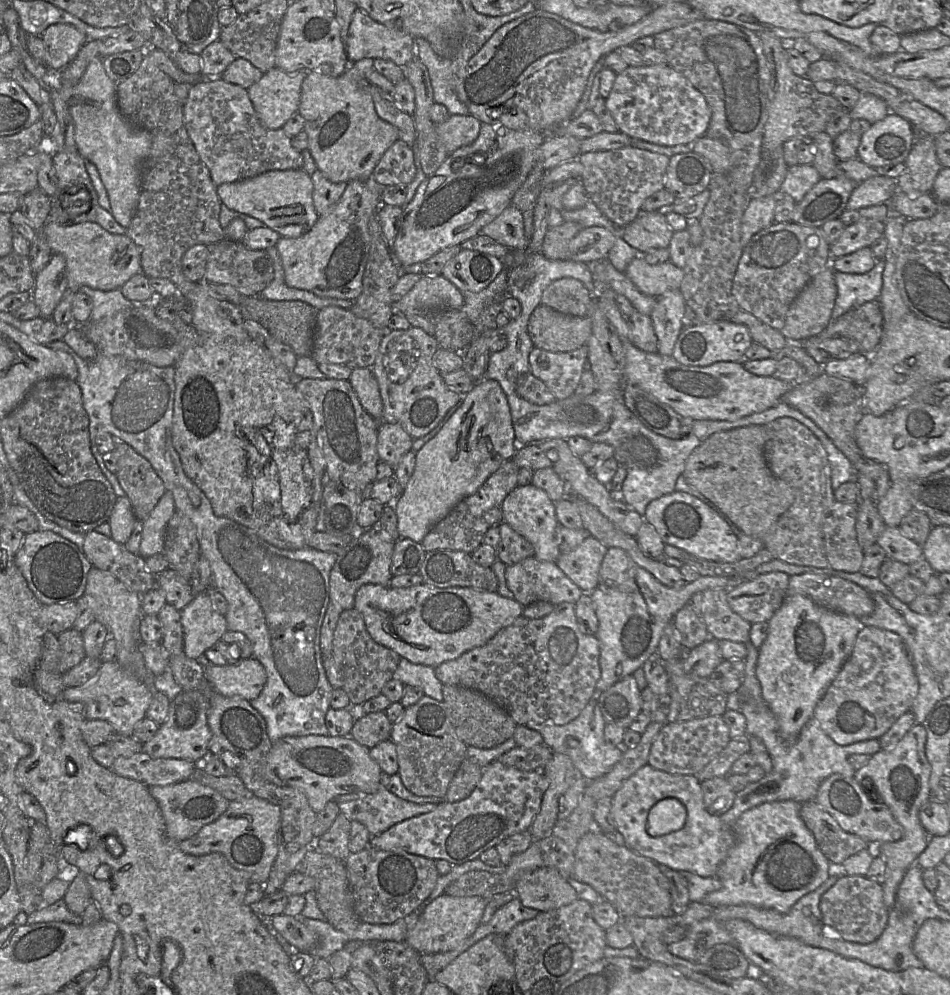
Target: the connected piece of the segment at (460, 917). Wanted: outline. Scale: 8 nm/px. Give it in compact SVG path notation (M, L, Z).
M445 894L438 896L426 906L412 928L408 930L405 942L420 954L453 950L475 932L481 922L486 901L479 896L455 897Z

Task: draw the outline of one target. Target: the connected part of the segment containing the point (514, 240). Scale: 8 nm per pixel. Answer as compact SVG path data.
M512 205L484 226L479 234L491 237L510 251L524 251L529 243L524 233L523 212Z

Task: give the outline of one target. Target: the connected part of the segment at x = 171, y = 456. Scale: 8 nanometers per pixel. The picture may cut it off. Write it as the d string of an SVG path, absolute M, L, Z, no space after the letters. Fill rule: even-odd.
M56 340L53 342L49 342L46 345L52 349L59 349L69 353L78 368L78 376L76 378L76 382L81 388L82 393L82 400L83 406L88 414L90 424L89 424L89 432L90 432L90 440L91 440L91 450L92 454L94 455L101 471L111 483L114 492L117 497L127 496L123 488L121 487L119 481L117 480L115 474L110 472L103 461L102 454L99 452L97 445L96 445L96 435L98 430L105 430L106 432L110 433L116 440L123 441L129 444L132 448L134 448L140 455L145 457L158 476L162 479L163 484L167 492L171 492L174 498L176 510L183 513L187 516L193 525L195 526L198 542L200 544L201 555L205 557L210 565L212 571L212 588L215 591L219 592L224 596L228 603L227 613L225 614L225 619L227 622L227 628L229 631L241 632L243 633L250 641L252 650L253 650L253 657L256 658L265 668L267 681L266 684L261 692L261 694L250 701L252 707L257 710L261 716L264 718L267 727L267 734L272 743L278 741L279 739L285 736L308 736L308 735L321 735L327 736L329 735L328 729L325 725L325 716L327 711L330 708L330 700L332 697L333 688L330 685L324 667L323 667L323 655L321 653L320 648L320 634L321 634L321 626L323 623L323 619L325 613L327 611L327 607L330 603L330 593L329 593L329 578L330 572L332 567L337 559L337 554L332 552L322 552L312 548L301 548L301 549L280 549L277 548L264 540L260 539L253 531L248 529L247 527L225 517L216 516L213 512L211 503L204 492L189 478L184 472L182 467L182 463L180 460L180 456L176 449L173 447L172 444L172 423L173 423L173 414L174 414L174 395L175 395L175 368L174 366L167 366L167 367L156 367L144 361L139 360L129 360L123 356L113 356L113 355L105 355L98 353L97 357L92 361L87 361L81 358L66 342L63 340Z

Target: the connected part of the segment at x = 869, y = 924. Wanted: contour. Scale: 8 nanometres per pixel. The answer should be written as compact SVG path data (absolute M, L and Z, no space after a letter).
M863 875L840 877L820 899L823 923L836 930L845 941L867 944L876 940L884 931L889 917L889 909L883 898L883 887L878 882Z

